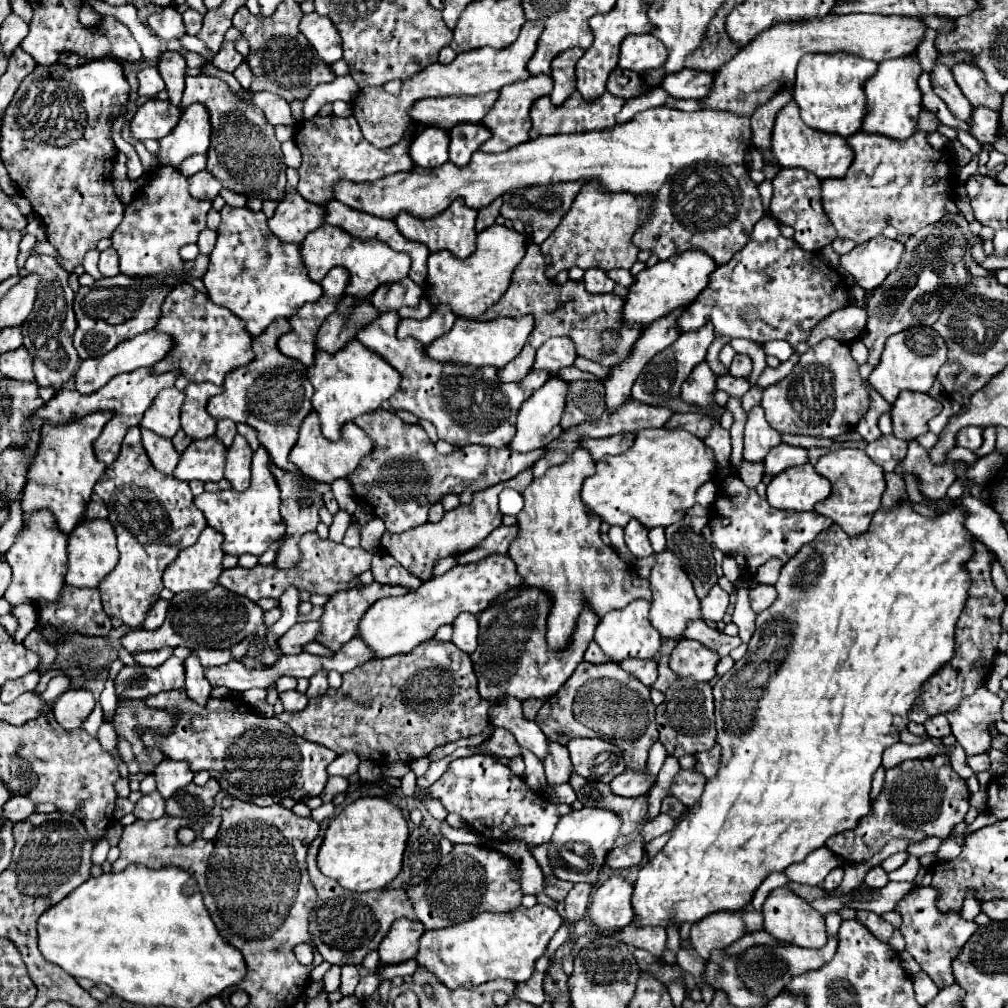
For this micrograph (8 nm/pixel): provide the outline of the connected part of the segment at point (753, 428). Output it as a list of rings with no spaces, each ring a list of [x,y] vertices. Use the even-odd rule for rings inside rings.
[[[755,406],[747,414],[747,426],[745,426],[745,448],[743,448],[743,460],[745,462],[761,462],[765,454],[781,442],[781,434],[769,426],[769,422],[763,416],[763,408]]]

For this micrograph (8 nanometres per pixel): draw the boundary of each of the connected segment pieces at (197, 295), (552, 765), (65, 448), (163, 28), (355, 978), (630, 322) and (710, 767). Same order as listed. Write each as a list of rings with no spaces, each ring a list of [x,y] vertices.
[[[183,282],[183,284],[177,284],[165,298],[163,306],[161,306],[161,318],[155,326],[157,332],[163,332],[167,334],[171,340],[173,340],[173,348],[169,352],[169,356],[175,358],[175,368],[179,370],[179,378],[175,382],[175,388],[179,390],[185,390],[185,386],[189,386],[191,382],[213,382],[213,384],[219,384],[223,386],[223,378],[227,376],[227,372],[235,370],[235,368],[241,368],[245,364],[249,364],[253,360],[253,350],[251,350],[251,336],[245,332],[243,328],[243,322],[233,316],[229,310],[213,304],[209,300],[207,294],[195,290],[189,282]]]
[[[557,742],[549,744],[549,756],[545,758],[543,766],[545,766],[545,774],[547,774],[547,784],[549,786],[557,786],[557,784],[567,782],[571,772],[573,772],[567,748],[557,744]]]
[[[95,412],[65,426],[45,426],[45,436],[41,438],[41,448],[31,464],[27,486],[21,498],[23,522],[27,522],[37,510],[49,510],[55,516],[57,528],[63,534],[69,534],[85,518],[93,486],[105,472],[105,464],[101,466],[101,462],[95,460],[91,444],[95,438],[99,438],[109,418],[111,412]]]
[[[173,6],[161,8],[155,14],[151,14],[147,24],[153,30],[153,34],[157,34],[161,40],[173,40],[173,38],[183,38],[185,36],[183,18]]]
[[[343,966],[341,968],[341,986],[339,990],[343,992],[343,996],[351,996],[355,986],[359,982],[359,972],[355,966]]]
[[[693,250],[693,252],[673,256],[665,262],[657,262],[655,266],[641,270],[635,276],[635,282],[629,288],[629,294],[625,298],[623,324],[625,326],[639,326],[643,330],[649,324],[653,324],[657,318],[677,310],[677,308],[683,308],[683,306],[691,304],[699,296],[699,292],[707,286],[709,274],[715,268],[717,266],[713,264],[713,260],[705,252]]]
[[[715,744],[713,750],[695,754],[695,770],[699,770],[699,774],[703,774],[705,778],[713,778],[719,768],[719,756],[721,756],[719,744]]]

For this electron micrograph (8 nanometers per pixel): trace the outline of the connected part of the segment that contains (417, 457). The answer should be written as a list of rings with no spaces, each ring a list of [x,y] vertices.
[[[383,408],[359,416],[355,424],[367,432],[375,448],[365,456],[349,480],[353,482],[355,494],[363,498],[363,502],[367,502],[379,518],[385,520],[389,532],[405,532],[425,524],[429,506],[439,502],[445,494],[461,494],[465,488],[477,492],[511,480],[547,454],[547,448],[537,448],[523,454],[513,448],[493,450],[489,446],[469,444],[465,448],[457,448],[449,456],[441,456],[419,424],[405,424],[393,412],[385,412]]]

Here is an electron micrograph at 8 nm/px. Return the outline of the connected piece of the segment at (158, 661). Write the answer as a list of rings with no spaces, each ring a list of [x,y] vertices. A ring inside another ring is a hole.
[[[161,648],[161,650],[157,650],[157,652],[141,652],[141,654],[133,656],[133,658],[135,658],[135,662],[141,664],[141,666],[153,666],[153,668],[155,668],[155,666],[161,666],[171,654],[173,654],[173,650]]]

